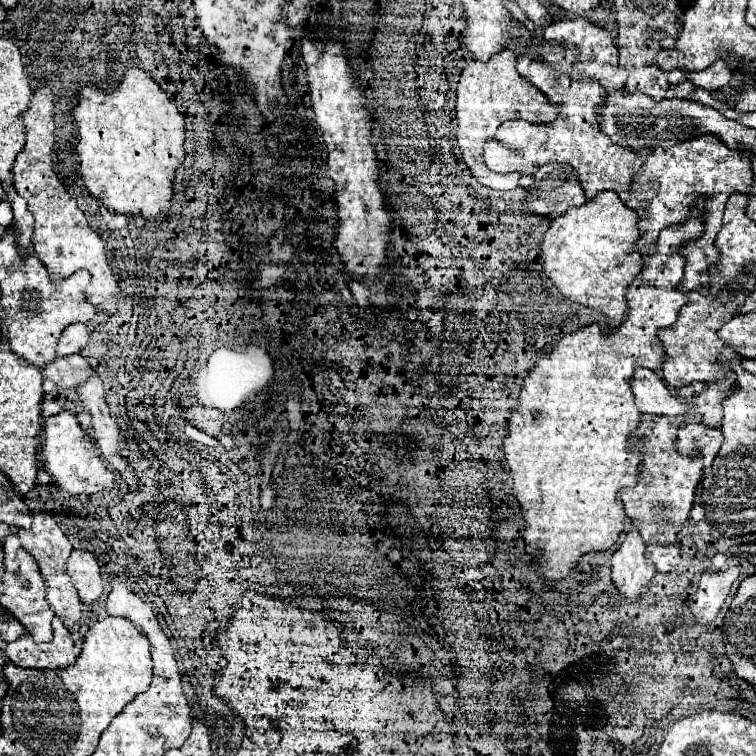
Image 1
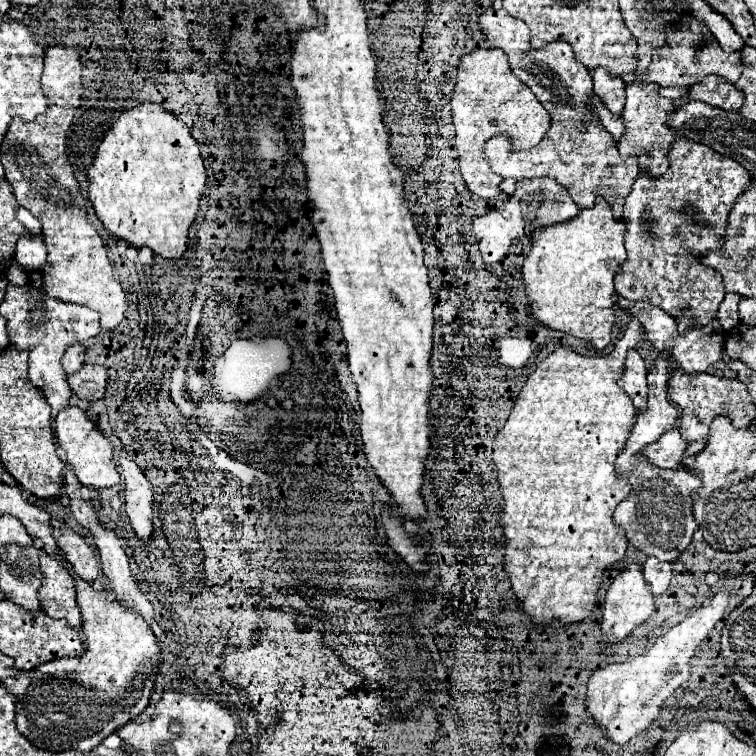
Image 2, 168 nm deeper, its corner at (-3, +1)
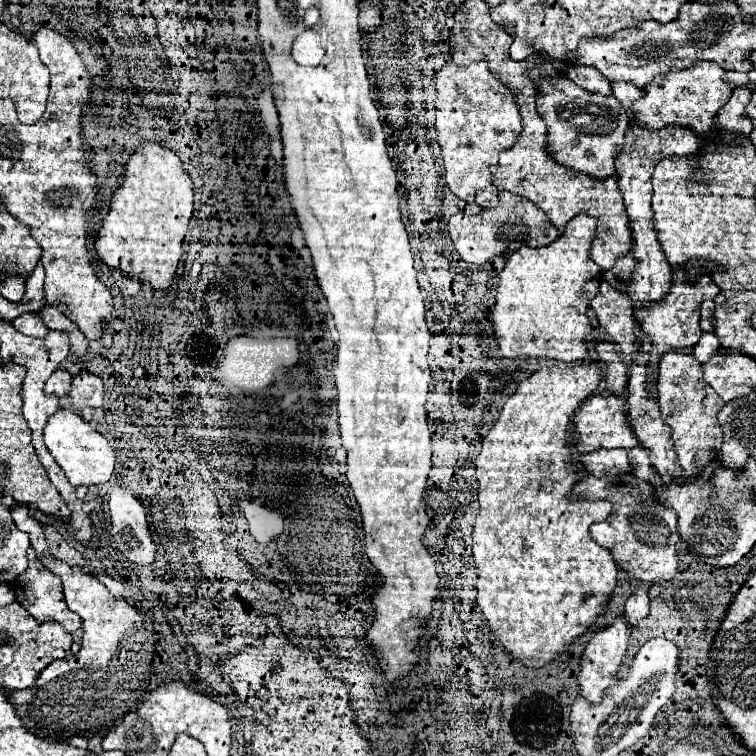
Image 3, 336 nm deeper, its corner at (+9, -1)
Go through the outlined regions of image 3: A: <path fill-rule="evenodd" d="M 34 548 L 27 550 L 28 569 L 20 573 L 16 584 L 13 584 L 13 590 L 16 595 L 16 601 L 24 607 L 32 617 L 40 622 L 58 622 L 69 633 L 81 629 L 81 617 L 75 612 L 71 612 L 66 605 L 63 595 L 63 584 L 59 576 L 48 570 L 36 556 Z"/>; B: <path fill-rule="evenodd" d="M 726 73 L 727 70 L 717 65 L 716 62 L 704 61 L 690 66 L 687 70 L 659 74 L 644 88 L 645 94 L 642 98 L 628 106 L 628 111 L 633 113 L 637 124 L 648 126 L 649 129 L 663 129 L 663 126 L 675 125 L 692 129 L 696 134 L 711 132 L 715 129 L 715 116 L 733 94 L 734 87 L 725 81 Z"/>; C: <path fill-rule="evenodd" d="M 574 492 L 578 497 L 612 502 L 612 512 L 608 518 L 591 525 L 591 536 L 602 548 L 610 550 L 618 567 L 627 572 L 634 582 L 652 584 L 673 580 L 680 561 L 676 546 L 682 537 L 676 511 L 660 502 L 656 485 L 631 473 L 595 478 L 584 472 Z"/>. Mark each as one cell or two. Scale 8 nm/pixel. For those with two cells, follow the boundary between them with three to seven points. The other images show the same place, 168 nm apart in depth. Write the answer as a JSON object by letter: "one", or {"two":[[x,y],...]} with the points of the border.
{"A":"one","B":"one","C":"one"}

